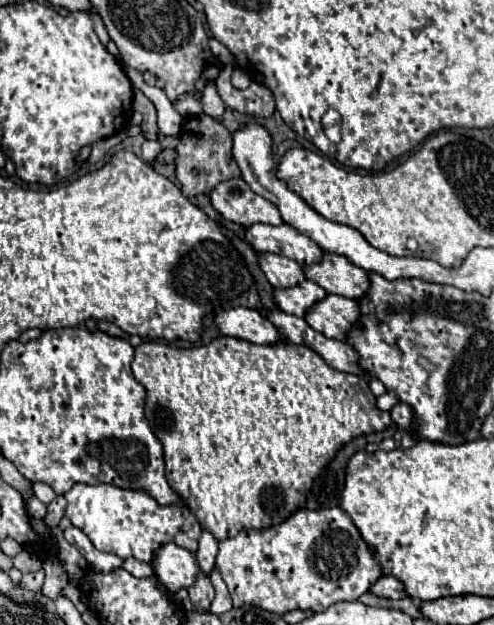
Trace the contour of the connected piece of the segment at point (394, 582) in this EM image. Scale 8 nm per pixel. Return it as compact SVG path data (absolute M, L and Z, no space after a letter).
M387 575L387 577L381 577L369 591L381 597L389 597L389 599L401 599L405 595L405 585L397 577Z

